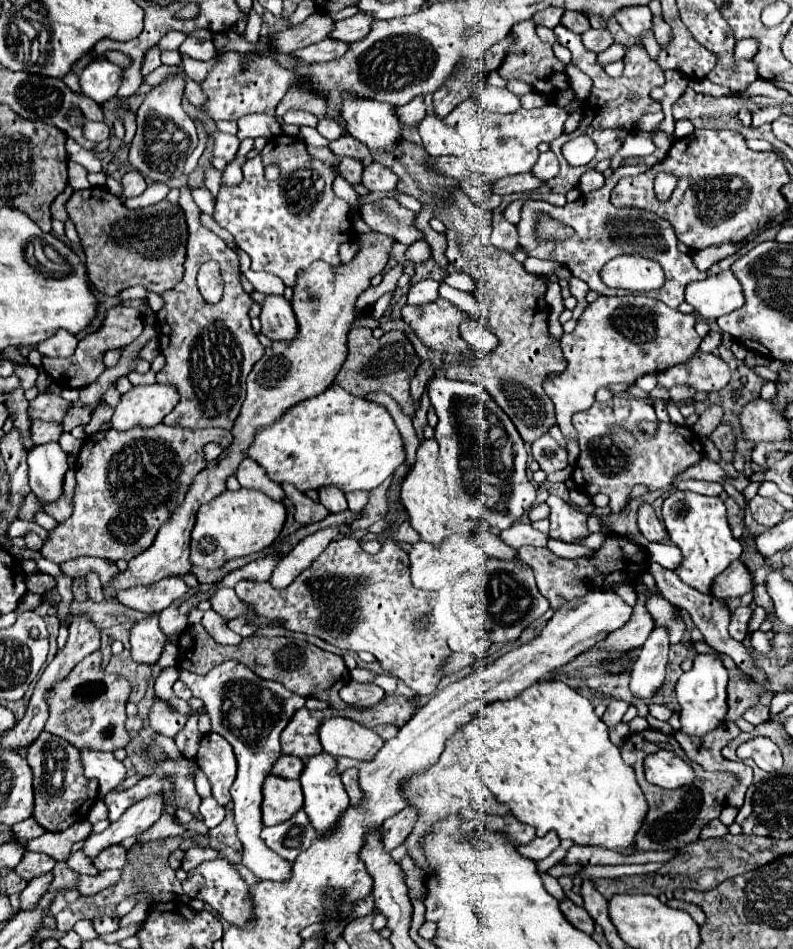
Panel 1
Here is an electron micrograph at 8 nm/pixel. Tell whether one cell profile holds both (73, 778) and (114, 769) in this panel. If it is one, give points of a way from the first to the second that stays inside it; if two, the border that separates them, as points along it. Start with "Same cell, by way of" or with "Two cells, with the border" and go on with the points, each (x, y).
Two cells, with the border (78, 749), (82, 761), (84, 776), (86, 776), (86, 778), (89, 779), (96, 779), (99, 782), (98, 796)

